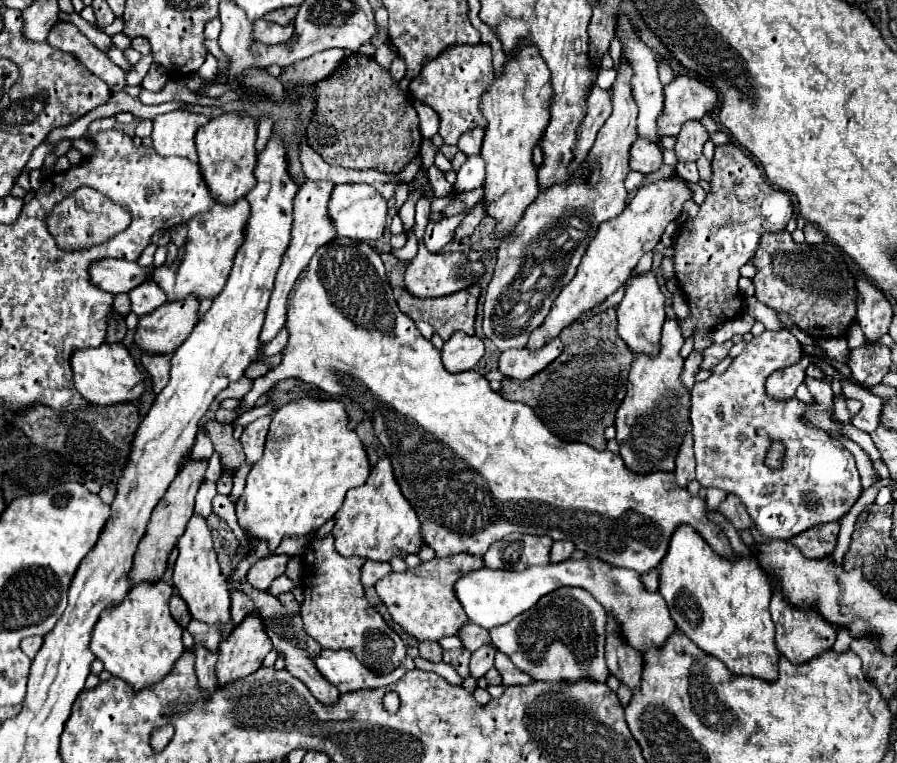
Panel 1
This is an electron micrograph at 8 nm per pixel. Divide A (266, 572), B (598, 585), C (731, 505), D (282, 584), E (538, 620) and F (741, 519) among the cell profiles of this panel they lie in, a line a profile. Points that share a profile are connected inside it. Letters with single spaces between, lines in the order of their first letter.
A
B
C F
D
E

